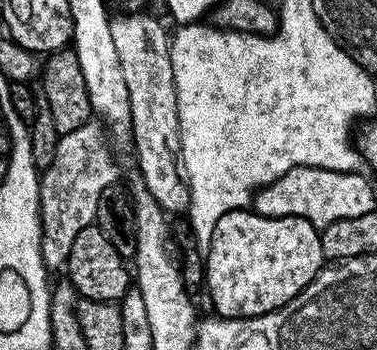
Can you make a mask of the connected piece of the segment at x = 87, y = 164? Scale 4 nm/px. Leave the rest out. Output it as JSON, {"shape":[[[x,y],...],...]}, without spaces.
{"shape":[[[97,121],[85,122],[76,128],[76,132],[59,137],[52,164],[41,171],[38,195],[42,213],[42,259],[47,271],[61,271],[65,267],[76,235],[83,228],[95,225],[100,192],[119,181],[118,166],[114,163],[109,144],[103,127]]]}

